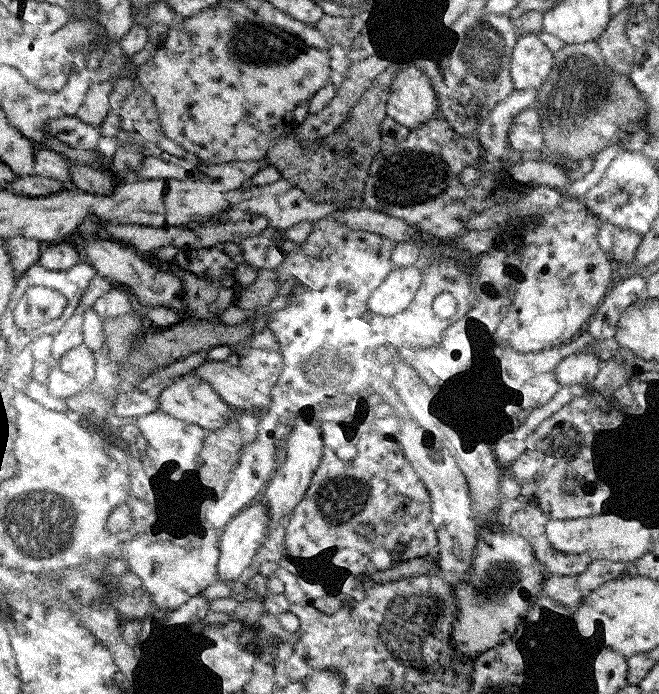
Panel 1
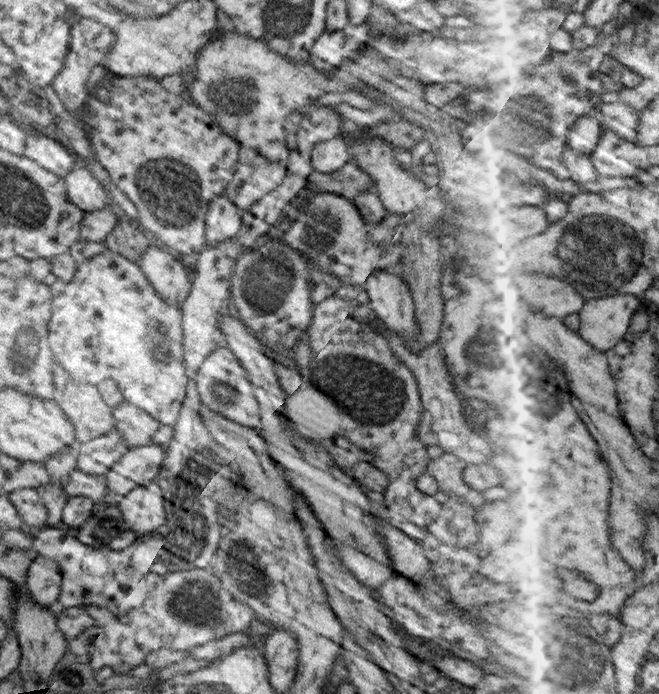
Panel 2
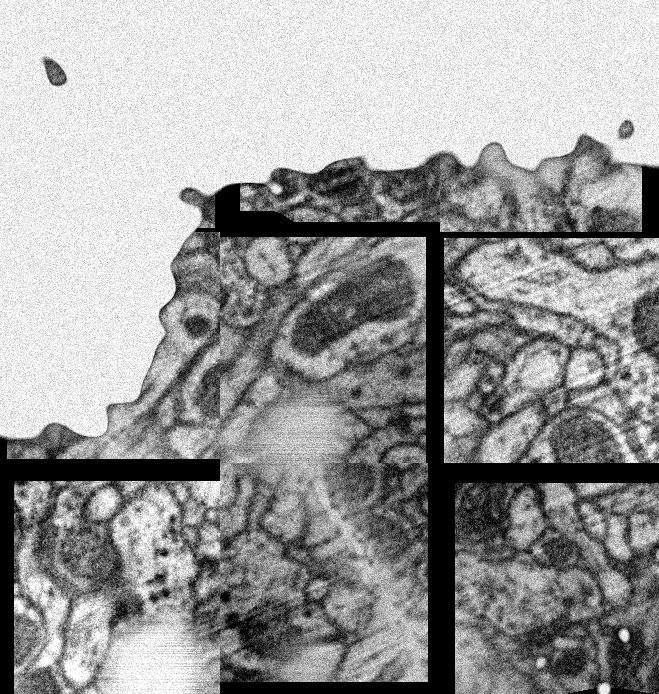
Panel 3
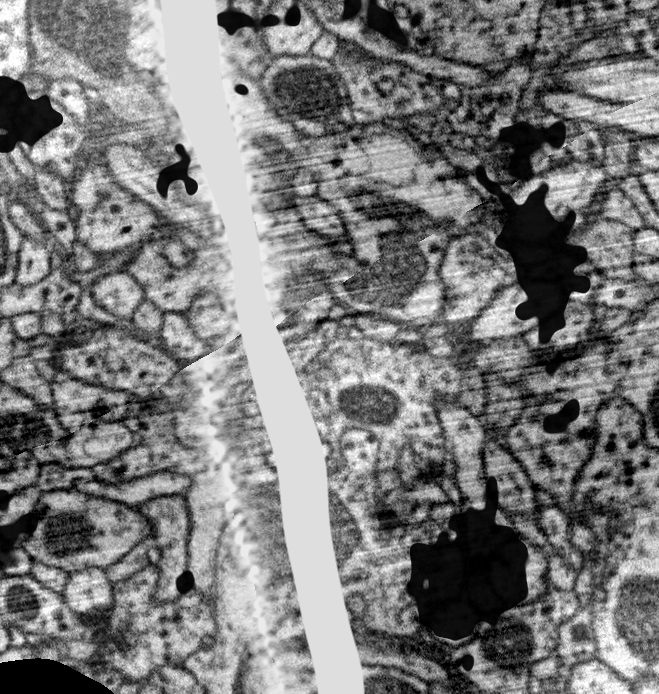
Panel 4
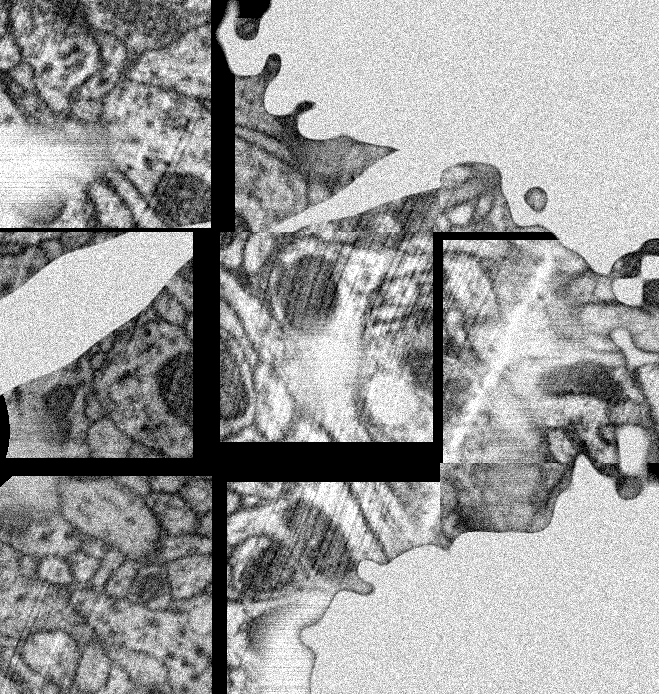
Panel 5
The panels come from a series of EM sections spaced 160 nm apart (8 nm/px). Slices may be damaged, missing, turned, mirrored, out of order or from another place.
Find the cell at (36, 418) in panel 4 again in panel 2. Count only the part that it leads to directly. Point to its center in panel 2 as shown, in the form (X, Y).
(4, 320)

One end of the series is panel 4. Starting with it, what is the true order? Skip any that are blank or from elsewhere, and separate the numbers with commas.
4, 1, 5, 2, 3

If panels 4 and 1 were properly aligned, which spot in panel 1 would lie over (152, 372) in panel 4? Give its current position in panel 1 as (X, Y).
(561, 486)

